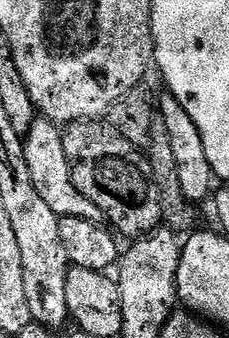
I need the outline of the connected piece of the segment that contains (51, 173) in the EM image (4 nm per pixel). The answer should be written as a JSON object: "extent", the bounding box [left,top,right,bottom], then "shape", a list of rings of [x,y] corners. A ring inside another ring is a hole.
{"extent":[23,117,104,223],"shape":[[[37,117],[29,129],[29,133],[23,136],[23,148],[25,149],[25,165],[29,165],[29,177],[33,177],[33,186],[37,194],[45,200],[45,205],[53,209],[60,219],[65,217],[81,217],[85,221],[103,223],[104,217],[101,209],[89,201],[73,185],[73,173],[69,169],[69,161],[65,157],[65,145],[63,144],[62,130],[49,119]]]}

